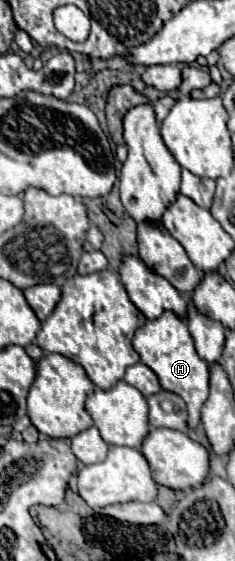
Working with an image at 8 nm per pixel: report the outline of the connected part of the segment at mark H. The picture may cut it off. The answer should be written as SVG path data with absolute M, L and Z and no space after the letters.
M164 311L164 315L160 315L158 319L146 321L144 327L136 329L132 345L134 345L136 353L140 355L142 363L148 365L158 375L162 389L174 391L186 401L188 423L190 423L190 429L194 429L200 421L200 407L208 399L208 375L210 375L210 371L208 371L208 363L204 363L194 349L194 341L192 341L188 327L186 327L186 321L180 319L172 311Z

